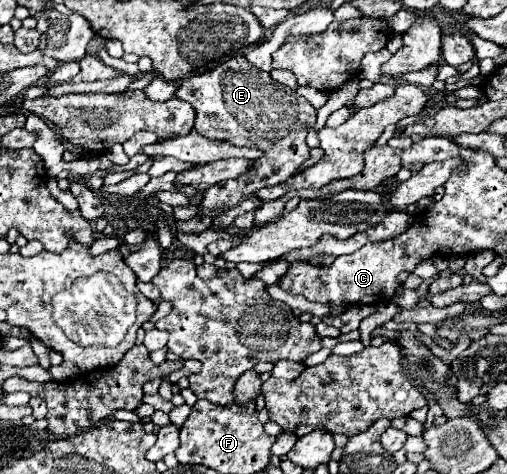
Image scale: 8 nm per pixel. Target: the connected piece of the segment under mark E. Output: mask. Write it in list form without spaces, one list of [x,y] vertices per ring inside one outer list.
[[[233,56],[213,70],[183,78],[175,96],[195,108],[197,116],[193,128],[197,134],[209,140],[225,140],[233,146],[263,150],[263,156],[255,160],[245,174],[235,180],[223,180],[205,192],[199,212],[203,216],[211,214],[213,208],[229,210],[267,184],[285,182],[309,158],[309,146],[305,138],[315,126],[317,110],[297,92],[287,92],[287,88],[275,84],[267,72],[257,70],[245,60],[245,56]]]

